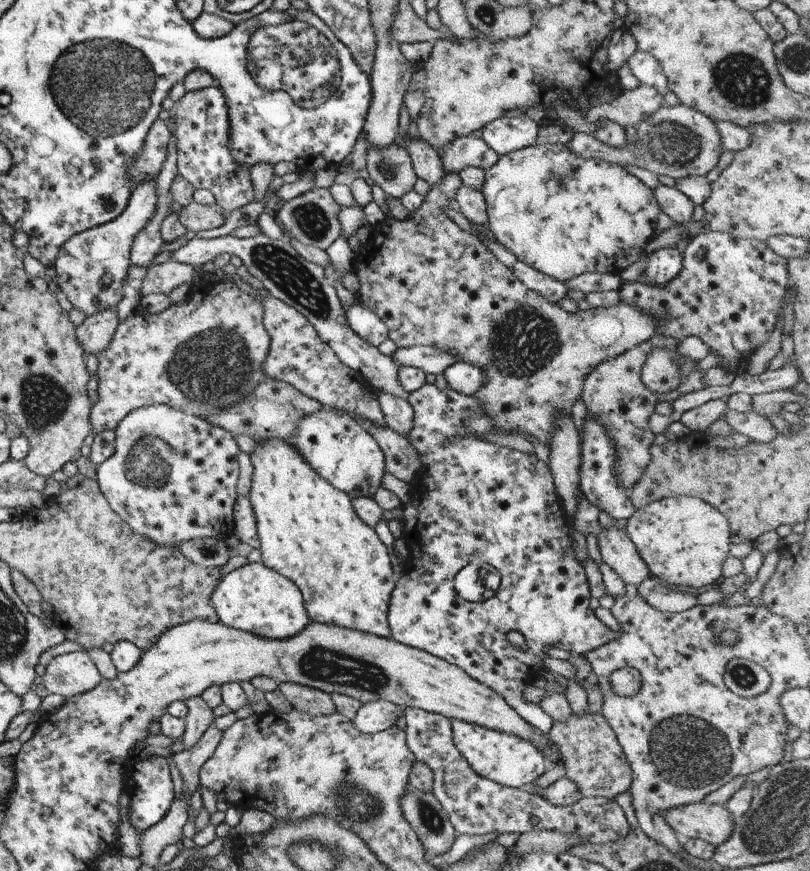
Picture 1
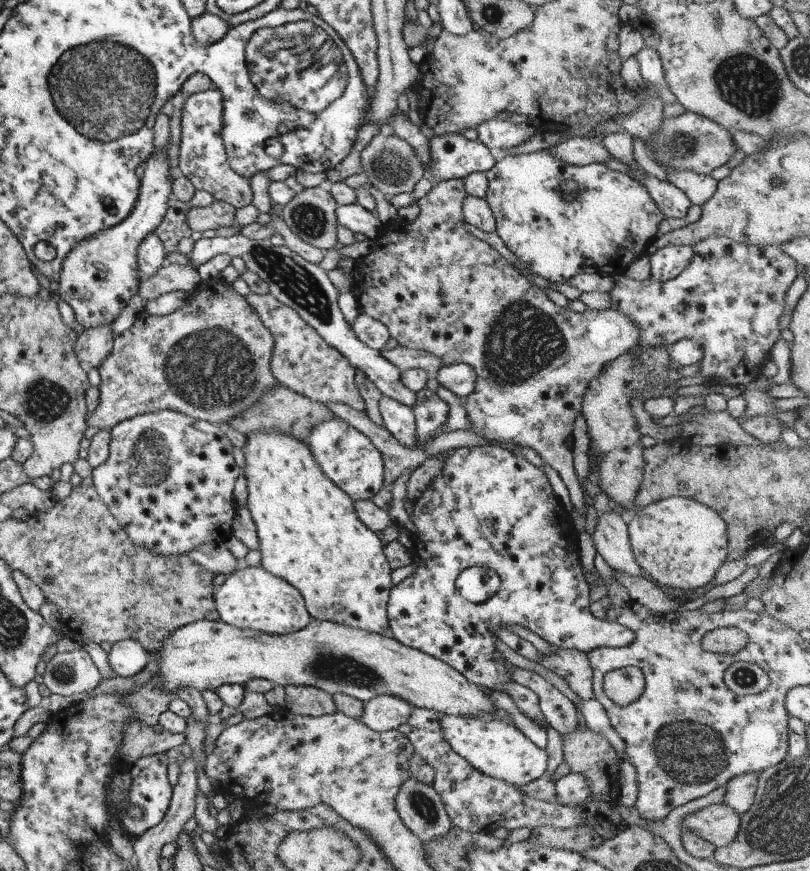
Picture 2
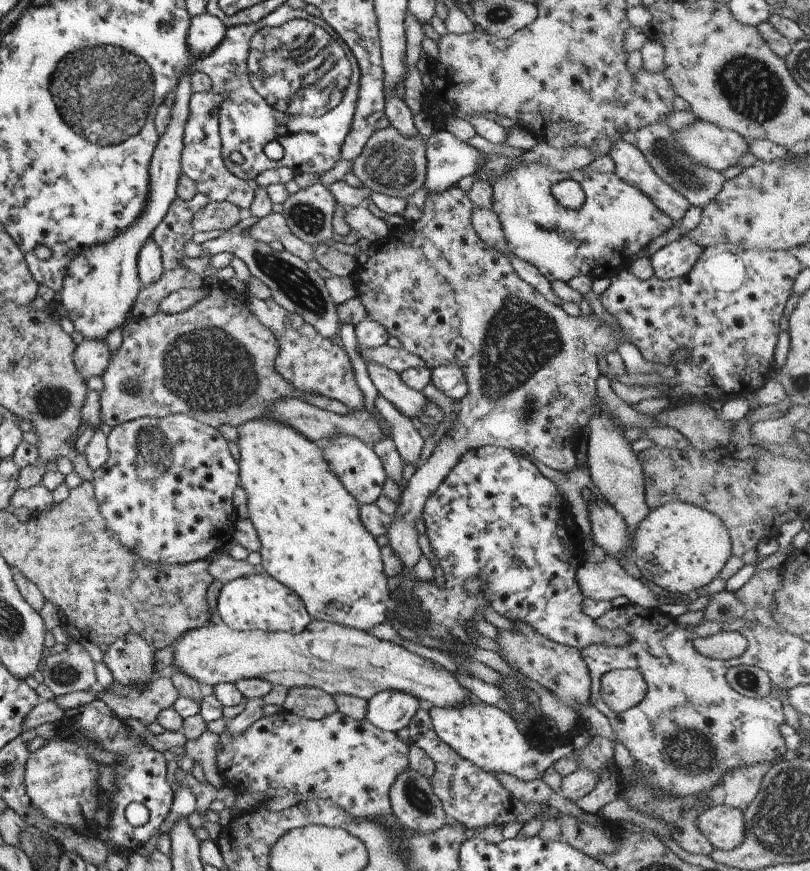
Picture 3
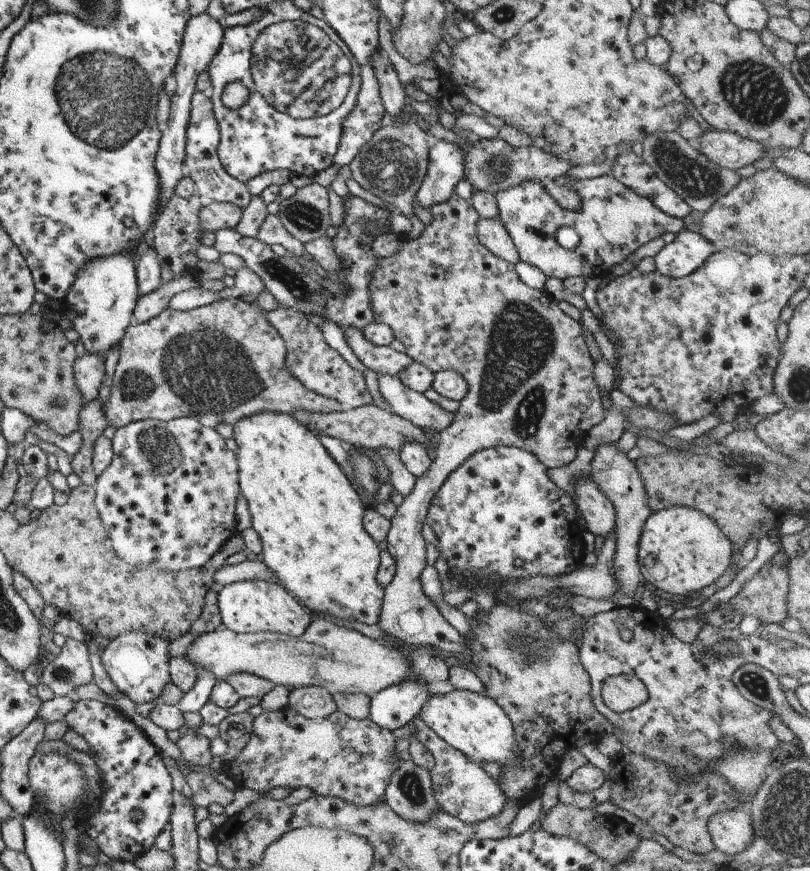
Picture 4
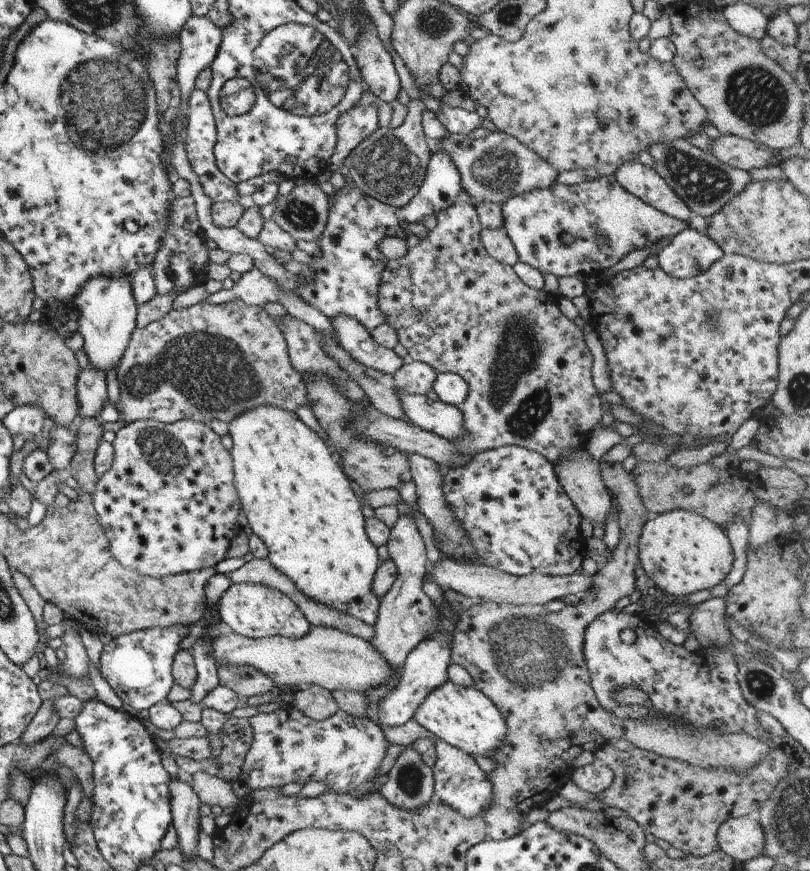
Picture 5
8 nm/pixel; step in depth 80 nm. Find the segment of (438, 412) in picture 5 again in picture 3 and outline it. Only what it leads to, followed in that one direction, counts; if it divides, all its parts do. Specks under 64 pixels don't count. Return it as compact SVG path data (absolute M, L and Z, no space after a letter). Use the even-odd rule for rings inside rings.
M365 363L365 365L368 377L378 394L388 400L388 403L403 416L411 419L412 422L417 422L418 416L428 402L422 391L409 388L396 372L388 368L373 363Z

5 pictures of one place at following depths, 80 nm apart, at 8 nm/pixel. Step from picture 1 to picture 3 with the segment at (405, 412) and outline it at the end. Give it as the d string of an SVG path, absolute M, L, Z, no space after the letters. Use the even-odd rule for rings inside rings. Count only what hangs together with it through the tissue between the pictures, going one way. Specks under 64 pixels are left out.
M379 394L373 404L381 418L389 425L390 437L403 464L415 464L419 460L424 441L417 433L416 422L395 410L395 407Z

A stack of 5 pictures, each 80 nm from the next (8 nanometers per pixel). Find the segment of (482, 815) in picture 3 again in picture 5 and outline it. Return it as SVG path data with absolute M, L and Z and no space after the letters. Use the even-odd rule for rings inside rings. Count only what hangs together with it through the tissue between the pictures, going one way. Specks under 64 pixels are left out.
M434 738L433 742L436 759L430 767L434 778L432 799L439 803L444 802L465 818L479 814L492 801L491 787L486 774L477 767L473 758L465 751L452 747L437 738Z

